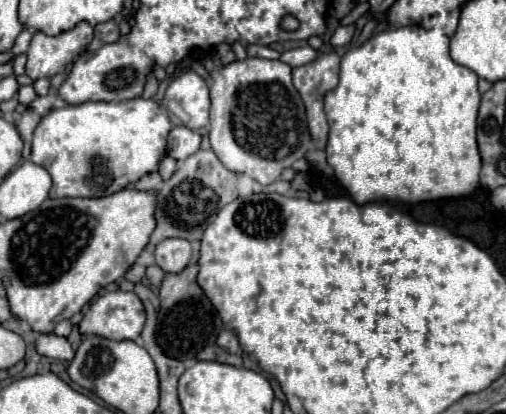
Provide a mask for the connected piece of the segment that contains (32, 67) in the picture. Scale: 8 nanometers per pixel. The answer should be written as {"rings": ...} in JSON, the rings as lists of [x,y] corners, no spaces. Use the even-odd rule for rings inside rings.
{"rings":[[[86,21],[78,23],[74,29],[64,31],[56,37],[36,31],[32,35],[30,47],[26,51],[26,75],[32,79],[54,77],[62,73],[68,63],[72,63],[92,41],[94,27]]]}

